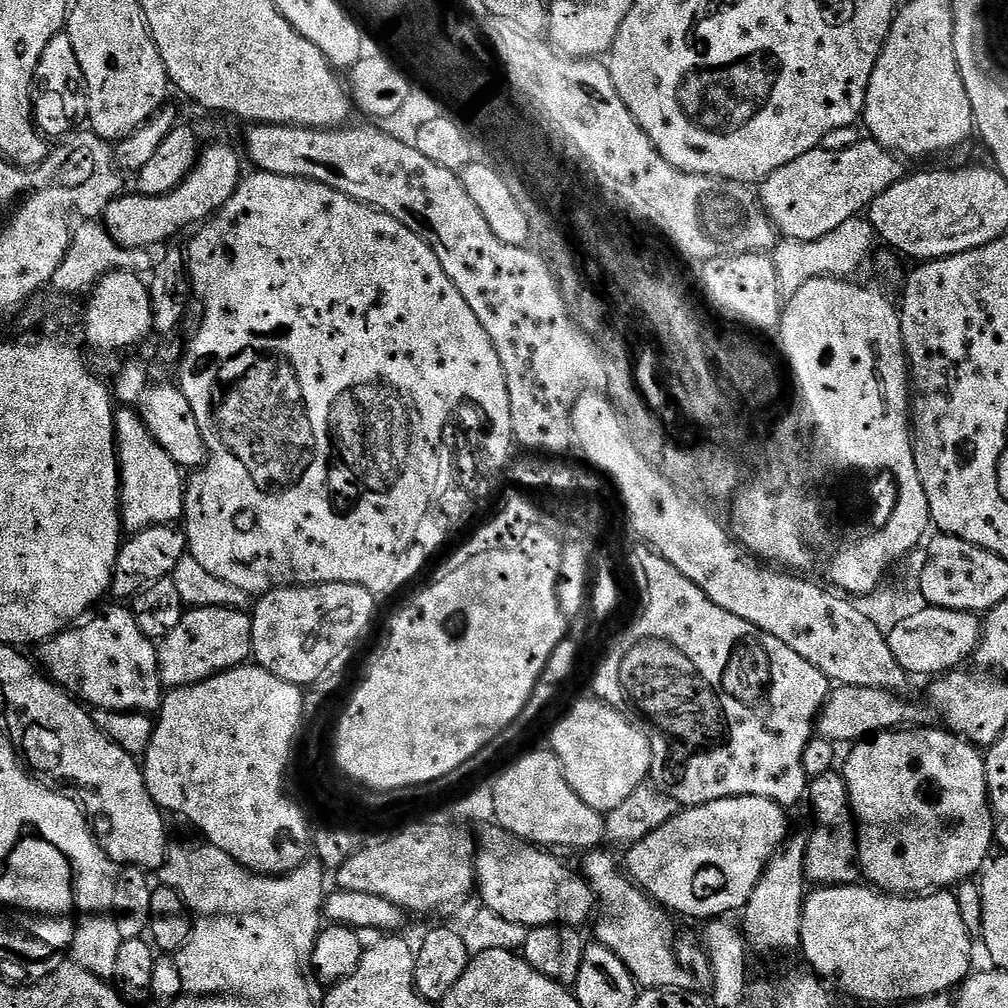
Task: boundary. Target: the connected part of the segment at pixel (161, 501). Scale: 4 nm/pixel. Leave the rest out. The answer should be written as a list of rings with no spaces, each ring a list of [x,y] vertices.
[[[117,411],[116,456],[120,459],[122,524],[129,533],[141,532],[155,524],[175,525],[183,521],[185,473],[174,462],[174,458],[162,450],[160,443],[144,424],[144,417],[139,411]]]

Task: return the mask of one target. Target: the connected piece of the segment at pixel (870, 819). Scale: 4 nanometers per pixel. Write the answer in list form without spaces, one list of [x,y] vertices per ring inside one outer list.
[[[940,726],[937,728],[911,728],[877,732],[875,736],[867,740],[853,743],[851,745],[852,753],[849,754],[844,768],[842,764],[842,775],[848,783],[852,814],[856,818],[856,834],[860,841],[858,863],[863,879],[871,887],[893,894],[928,894],[933,890],[948,890],[953,886],[971,881],[975,877],[972,875],[976,871],[977,875],[989,863],[990,857],[993,855],[992,848],[994,849],[994,817],[992,805],[988,799],[988,779],[981,749],[965,740],[963,736]]]

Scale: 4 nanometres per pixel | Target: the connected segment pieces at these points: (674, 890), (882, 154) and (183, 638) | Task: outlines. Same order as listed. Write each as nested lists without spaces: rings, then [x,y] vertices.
[[[731,796],[709,804],[685,807],[658,830],[648,834],[644,841],[627,849],[627,875],[657,904],[677,917],[689,916],[692,920],[707,922],[732,914],[728,912],[739,913],[747,906],[750,894],[754,894],[754,886],[758,886],[770,858],[788,839],[788,816],[789,813],[770,798],[757,796]]]
[[[862,138],[854,146],[842,150],[819,147],[771,172],[759,185],[758,195],[781,237],[810,242],[814,238],[822,238],[822,234],[830,234],[830,230],[842,226],[842,222],[861,215],[872,205],[874,198],[878,198],[887,188],[903,180],[906,175],[903,163],[905,164],[905,161],[897,153],[889,152],[871,138]]]
[[[188,608],[184,613],[182,622],[178,622],[178,626],[174,626],[174,630],[170,630],[170,634],[166,634],[158,642],[156,649],[158,654],[158,670],[160,671],[160,680],[164,683],[165,689],[185,688],[191,684],[197,684],[203,680],[208,680],[212,676],[216,676],[219,672],[226,672],[229,668],[239,668],[253,659],[252,655],[252,617],[247,611],[238,608]]]

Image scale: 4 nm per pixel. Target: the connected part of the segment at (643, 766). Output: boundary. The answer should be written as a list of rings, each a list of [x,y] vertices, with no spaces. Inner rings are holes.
[[[580,700],[552,732],[551,751],[562,762],[570,786],[596,812],[609,814],[649,779],[652,741],[643,727],[635,728],[629,717],[602,700]]]

